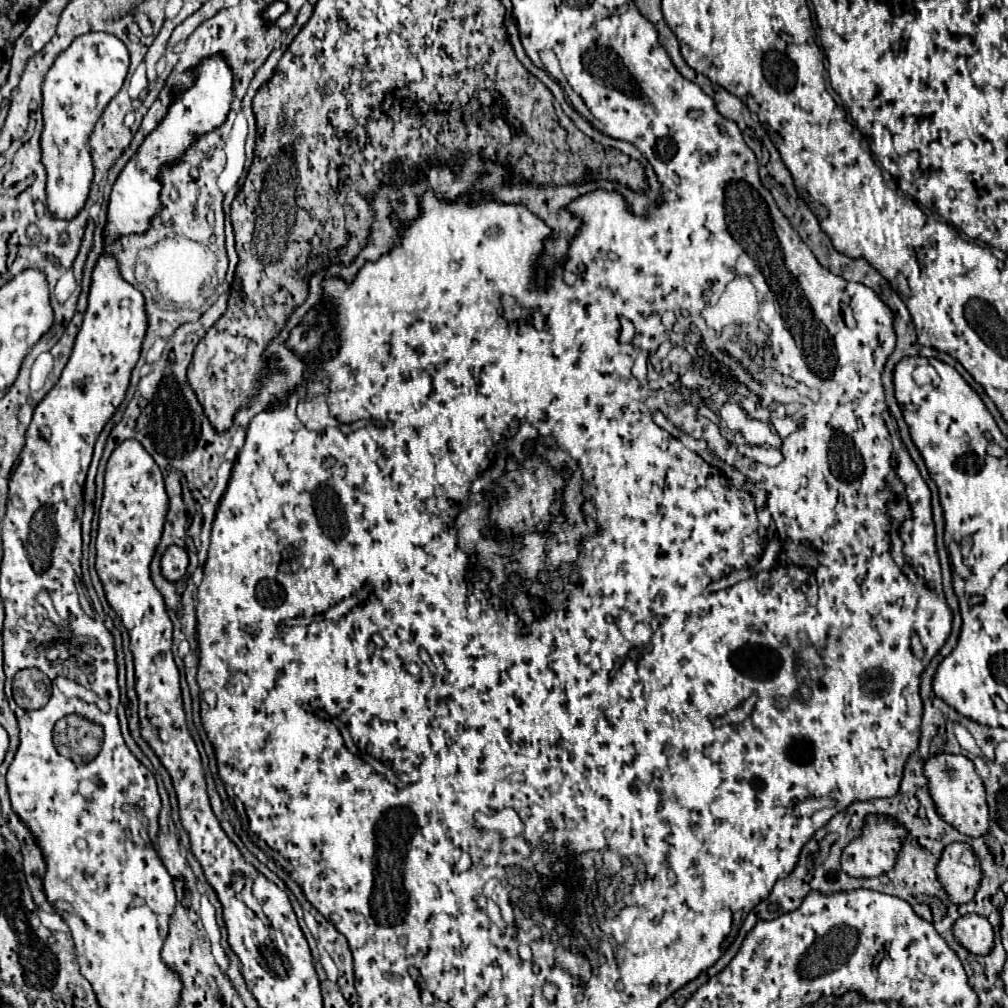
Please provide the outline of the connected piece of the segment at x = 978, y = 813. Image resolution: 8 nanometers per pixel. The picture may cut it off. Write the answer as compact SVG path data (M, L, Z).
M937 754L927 760L925 776L929 780L929 790L935 800L937 812L943 816L943 820L971 838L985 836L989 832L989 806L985 802L985 788L969 758L955 754Z

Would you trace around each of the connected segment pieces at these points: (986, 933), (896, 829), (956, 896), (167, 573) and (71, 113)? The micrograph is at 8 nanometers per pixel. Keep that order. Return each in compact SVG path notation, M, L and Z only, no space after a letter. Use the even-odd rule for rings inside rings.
M967 914L953 926L955 938L973 954L989 954L995 946L995 934L987 918L979 914Z
M867 816L865 820L867 824L863 824L863 842L849 842L841 856L841 869L851 877L876 877L893 870L893 864L897 862L897 856L907 838L905 826L891 816ZM875 834L879 834L879 838Z
M955 842L943 850L937 874L949 894L949 900L965 904L973 900L977 884L981 882L981 864L969 844Z
M169 546L161 558L161 574L171 580L171 582L177 582L185 576L187 572L187 564L189 564L189 558L187 558L187 552L179 546Z
M87 32L77 36L47 72L43 82L45 128L41 148L47 168L47 210L51 218L73 220L83 210L93 184L89 134L103 108L121 90L127 70L129 52L119 38L107 32Z

